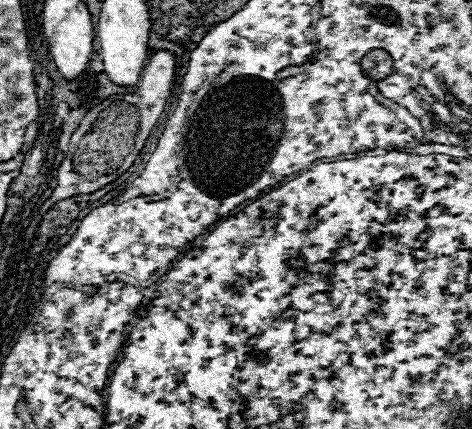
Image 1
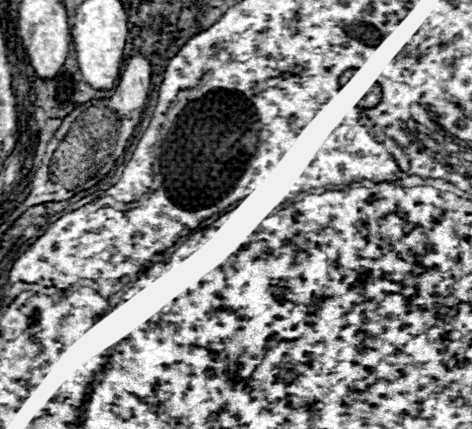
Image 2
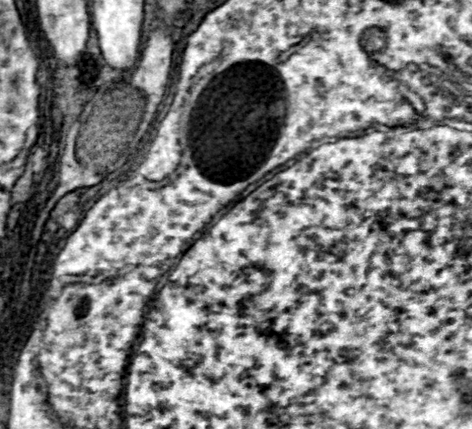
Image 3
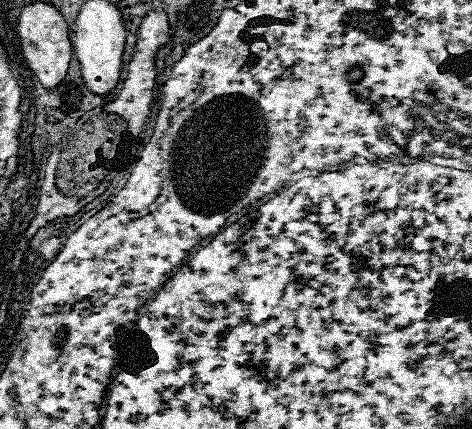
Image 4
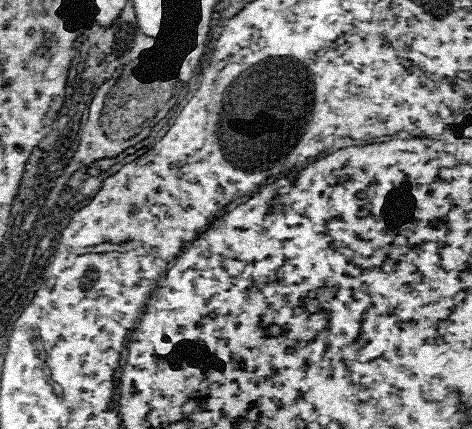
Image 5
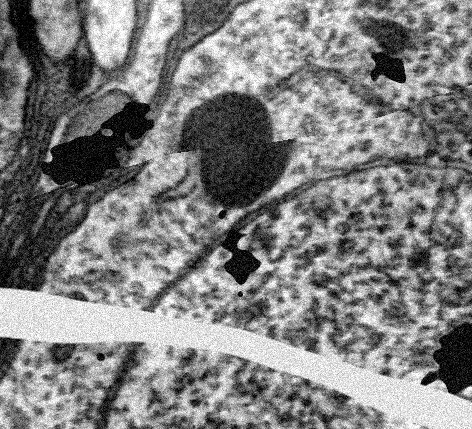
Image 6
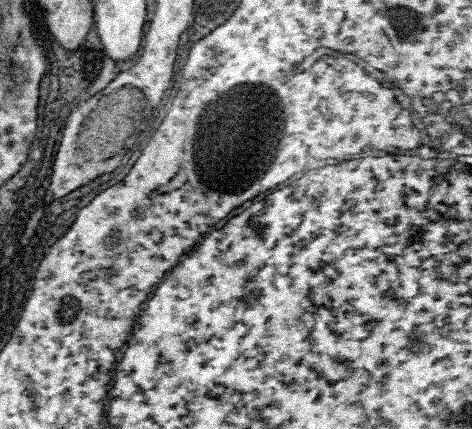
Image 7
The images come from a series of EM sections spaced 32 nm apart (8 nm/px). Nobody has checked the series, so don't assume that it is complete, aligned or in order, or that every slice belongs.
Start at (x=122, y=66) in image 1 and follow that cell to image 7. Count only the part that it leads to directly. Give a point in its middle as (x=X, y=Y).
(x=120, y=1)

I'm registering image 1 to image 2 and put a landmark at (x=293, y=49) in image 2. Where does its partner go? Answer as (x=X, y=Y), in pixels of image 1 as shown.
(x=316, y=34)

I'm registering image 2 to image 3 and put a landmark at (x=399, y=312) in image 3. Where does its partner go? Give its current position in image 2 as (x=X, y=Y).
(x=368, y=370)

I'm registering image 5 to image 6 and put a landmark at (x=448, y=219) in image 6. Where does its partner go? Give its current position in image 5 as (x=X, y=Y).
(x=468, y=187)

